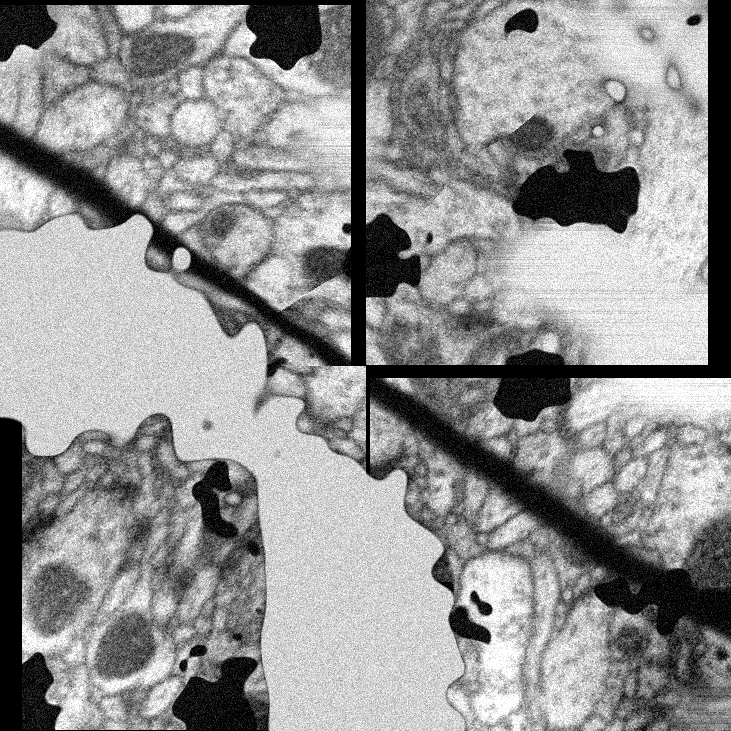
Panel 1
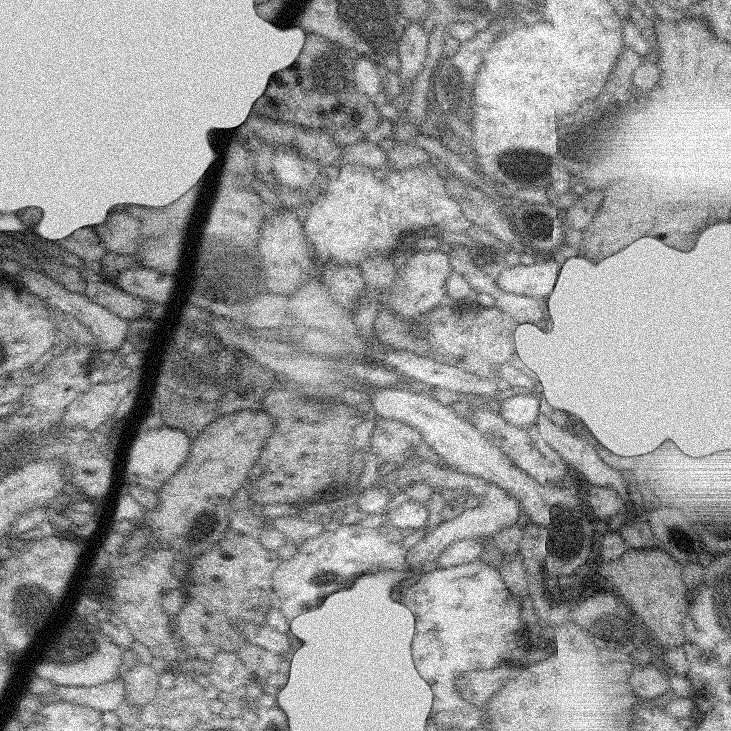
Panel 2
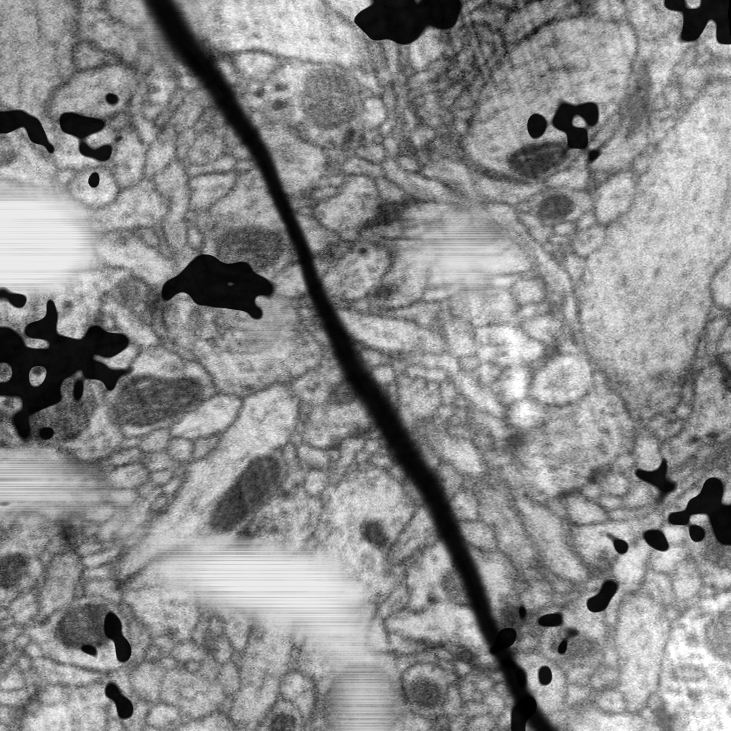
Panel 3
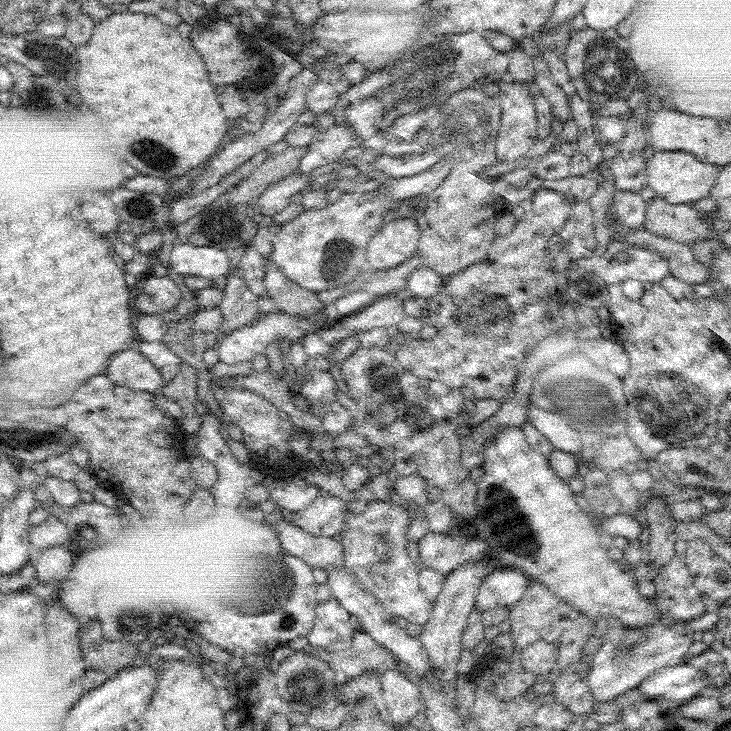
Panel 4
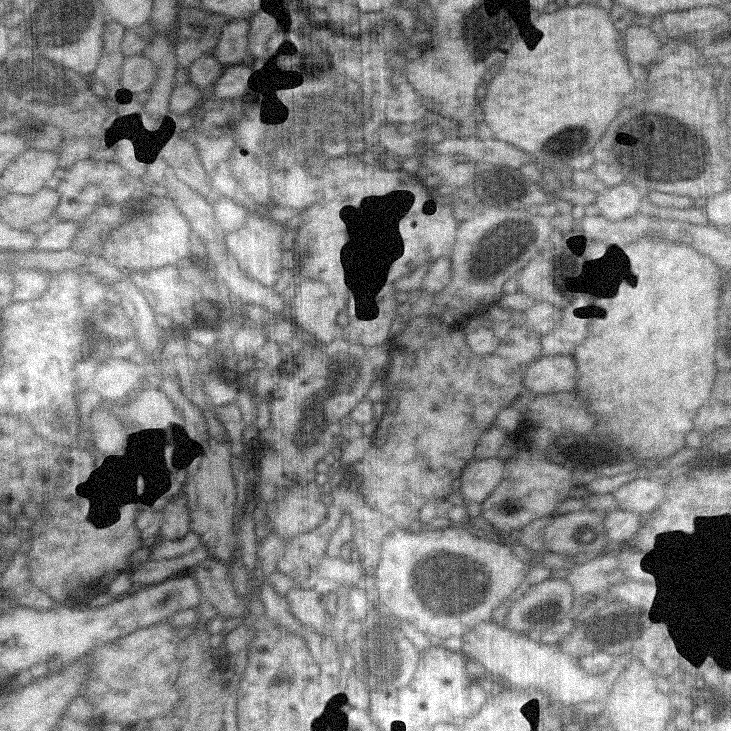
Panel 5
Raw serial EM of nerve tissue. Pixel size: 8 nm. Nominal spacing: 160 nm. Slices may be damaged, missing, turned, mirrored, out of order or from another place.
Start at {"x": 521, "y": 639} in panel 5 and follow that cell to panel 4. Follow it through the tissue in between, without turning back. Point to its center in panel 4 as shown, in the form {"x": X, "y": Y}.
{"x": 124, "y": 698}

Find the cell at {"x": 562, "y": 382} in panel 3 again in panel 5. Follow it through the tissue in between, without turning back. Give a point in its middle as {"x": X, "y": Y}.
{"x": 551, "y": 374}

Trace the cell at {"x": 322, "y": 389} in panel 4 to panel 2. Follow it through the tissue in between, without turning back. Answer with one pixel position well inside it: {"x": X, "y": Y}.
{"x": 396, "y": 442}

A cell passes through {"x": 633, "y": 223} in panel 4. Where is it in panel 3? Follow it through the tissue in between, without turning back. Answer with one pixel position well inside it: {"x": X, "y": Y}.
{"x": 131, "y": 153}

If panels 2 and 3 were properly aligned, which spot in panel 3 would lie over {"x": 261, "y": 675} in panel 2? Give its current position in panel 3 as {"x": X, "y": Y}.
{"x": 275, "y": 649}

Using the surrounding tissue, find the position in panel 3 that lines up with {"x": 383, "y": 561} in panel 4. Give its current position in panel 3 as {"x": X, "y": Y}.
{"x": 351, "y": 535}

